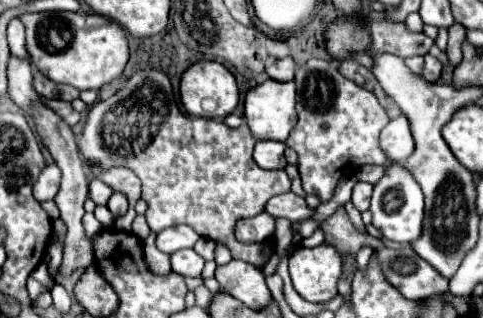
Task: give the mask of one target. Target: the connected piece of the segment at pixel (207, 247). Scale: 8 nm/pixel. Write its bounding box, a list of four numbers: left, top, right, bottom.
[193,238,215,260]

